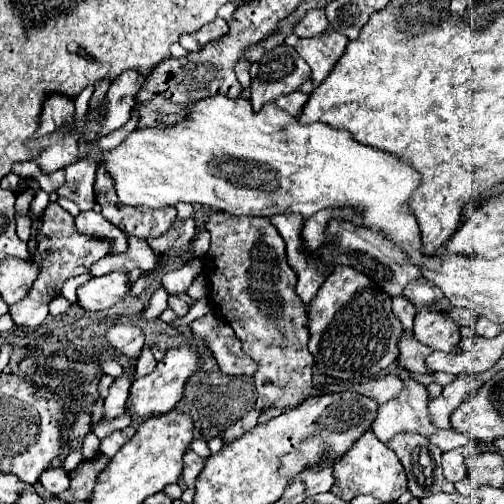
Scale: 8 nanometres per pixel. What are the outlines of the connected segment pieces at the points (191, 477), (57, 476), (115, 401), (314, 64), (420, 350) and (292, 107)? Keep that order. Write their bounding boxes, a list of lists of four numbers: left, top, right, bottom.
[[183,450,205,488],[39,466,69,494],[103,366,135,422],[295,28,349,86],[399,332,431,374],[275,92,309,116]]

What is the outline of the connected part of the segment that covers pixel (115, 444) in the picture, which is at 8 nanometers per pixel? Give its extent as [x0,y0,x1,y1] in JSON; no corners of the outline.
[99,426,137,458]

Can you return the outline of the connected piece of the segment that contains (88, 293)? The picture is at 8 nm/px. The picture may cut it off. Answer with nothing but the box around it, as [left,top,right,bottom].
[77,272,131,312]

